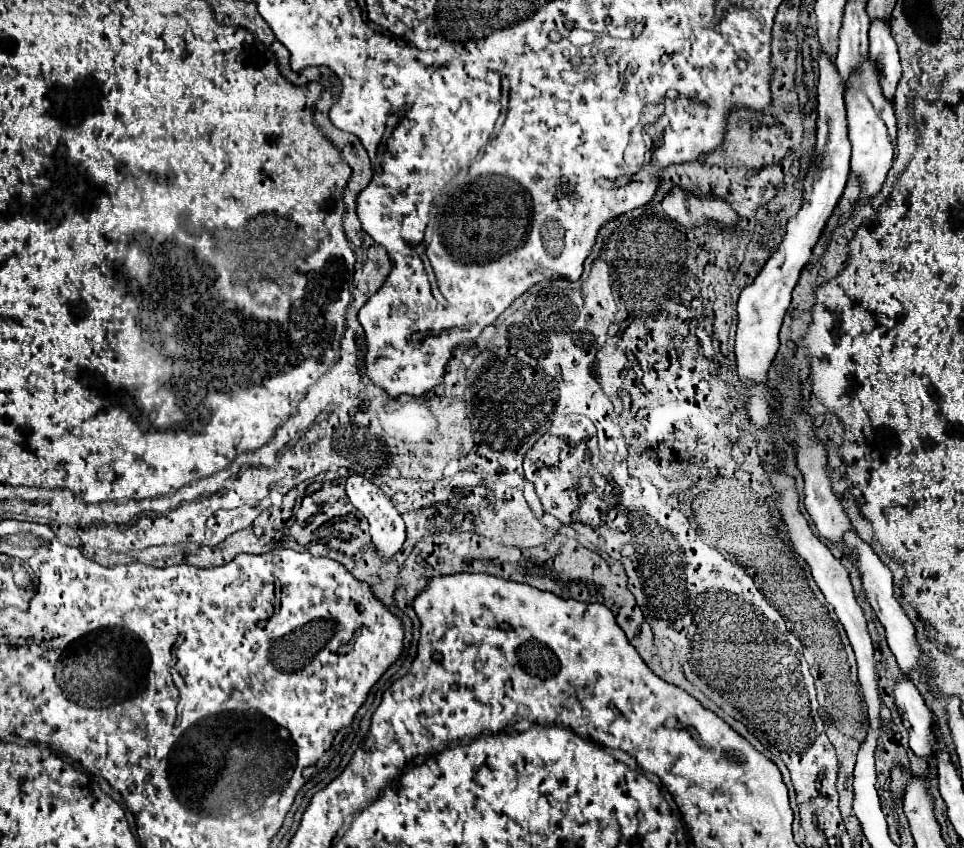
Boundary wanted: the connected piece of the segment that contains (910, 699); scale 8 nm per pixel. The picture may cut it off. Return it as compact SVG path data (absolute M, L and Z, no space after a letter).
M901 675L893 685L893 699L903 719L903 725L909 731L909 747L917 757L935 757L935 739L933 739L933 713L925 705L921 693L913 681Z

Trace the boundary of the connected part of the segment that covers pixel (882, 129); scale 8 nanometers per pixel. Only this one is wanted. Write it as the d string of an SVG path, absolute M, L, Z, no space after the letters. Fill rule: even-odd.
M869 59L861 63L861 69L857 69L853 77L849 77L849 89L845 91L845 103L847 103L849 141L853 145L851 173L855 173L863 185L863 195L859 203L855 205L855 211L857 211L881 189L885 175L895 159L897 117L895 117L893 103L885 101L885 95L881 95L881 77L877 77L877 71L873 69L873 63Z

